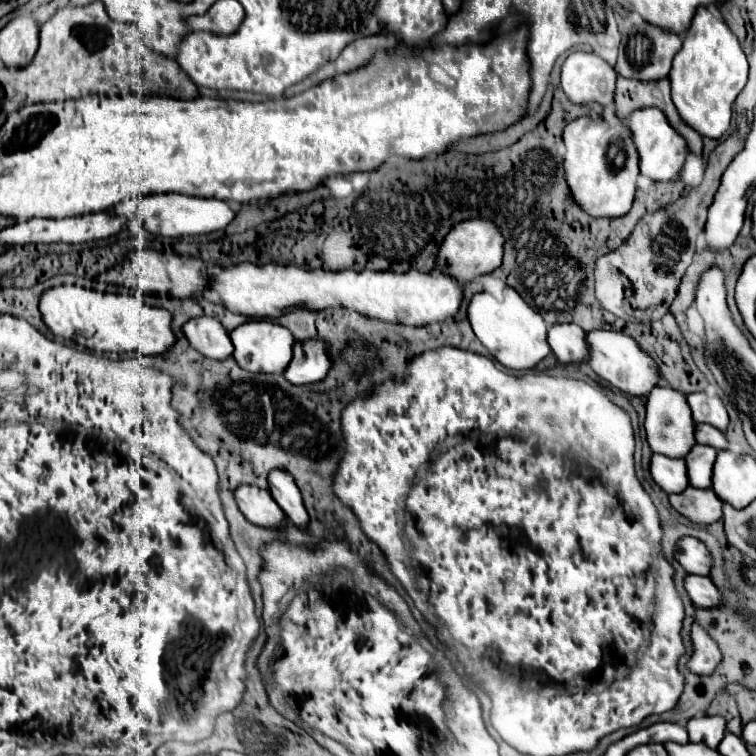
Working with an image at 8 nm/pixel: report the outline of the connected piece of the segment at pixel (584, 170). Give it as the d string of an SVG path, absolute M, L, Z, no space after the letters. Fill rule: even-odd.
M578 118L570 122L564 128L564 178L570 186L570 194L574 198L576 206L582 206L586 214L592 218L620 218L624 216L634 200L636 192L636 178L638 178L638 154L632 144L630 132L626 130L624 122L618 122L616 126L608 126L606 122L592 122L590 118ZM616 142L624 142L624 154L626 162L622 168L616 168L608 164L610 148Z

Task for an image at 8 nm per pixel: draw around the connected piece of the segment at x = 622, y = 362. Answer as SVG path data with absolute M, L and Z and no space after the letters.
M592 330L586 334L588 344L588 362L592 370L608 380L612 386L632 394L632 396L646 396L658 380L658 368L654 360L626 334L616 334L612 330Z

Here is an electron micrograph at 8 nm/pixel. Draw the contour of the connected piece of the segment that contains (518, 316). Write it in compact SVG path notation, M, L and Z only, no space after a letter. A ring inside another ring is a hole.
M506 286L500 296L492 296L488 292L474 294L468 306L468 320L488 352L510 370L530 370L552 352L544 336L544 332L548 332L546 322L538 312L528 308L520 294L510 286Z

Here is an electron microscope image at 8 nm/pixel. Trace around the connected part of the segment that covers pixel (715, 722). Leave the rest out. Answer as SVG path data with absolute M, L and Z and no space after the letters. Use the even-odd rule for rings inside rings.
M700 716L688 722L690 742L702 742L712 750L718 748L726 734L726 720L722 716Z

